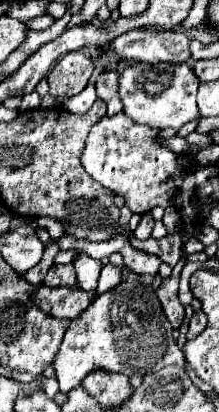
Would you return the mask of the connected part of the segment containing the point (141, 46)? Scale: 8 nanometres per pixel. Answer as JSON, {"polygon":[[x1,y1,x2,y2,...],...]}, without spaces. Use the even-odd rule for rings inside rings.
{"polygon":[[135,29,117,37,113,51,127,61,145,63,187,63,191,59,189,37,183,31]]}

